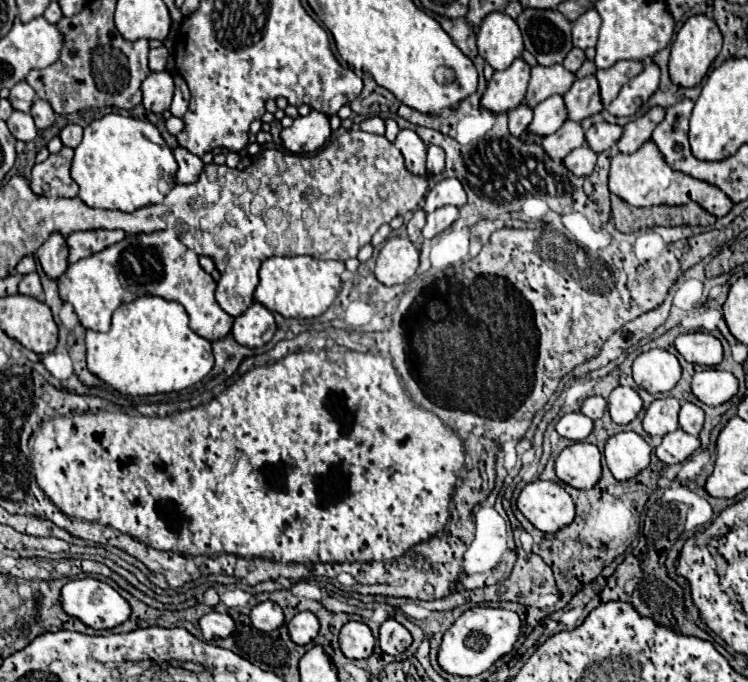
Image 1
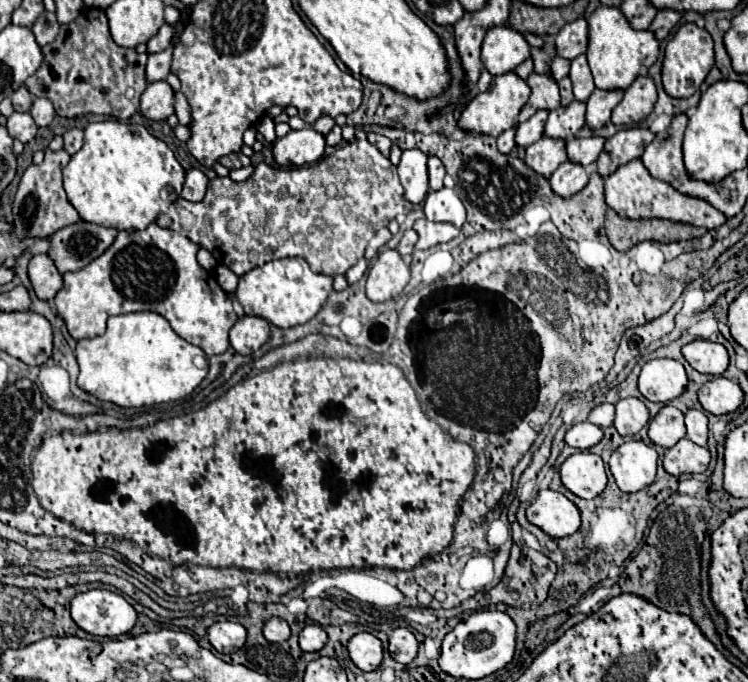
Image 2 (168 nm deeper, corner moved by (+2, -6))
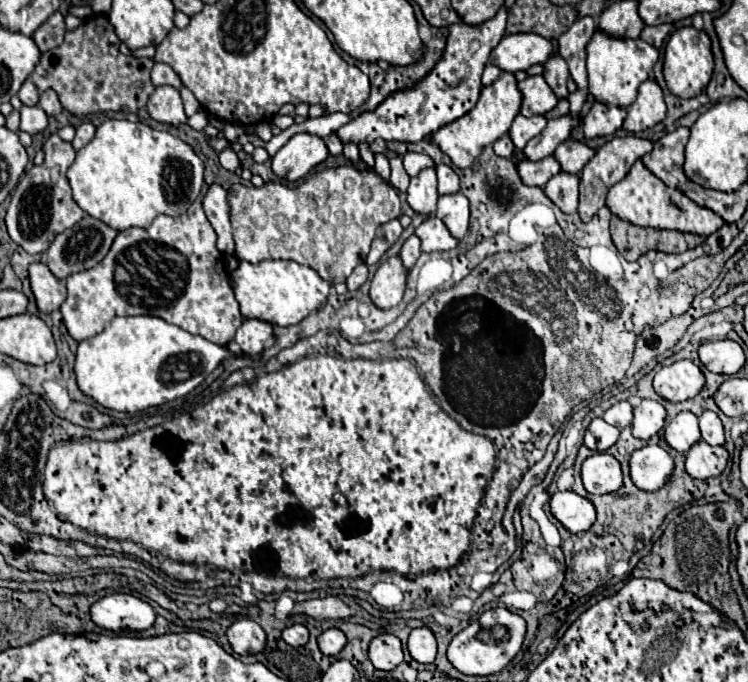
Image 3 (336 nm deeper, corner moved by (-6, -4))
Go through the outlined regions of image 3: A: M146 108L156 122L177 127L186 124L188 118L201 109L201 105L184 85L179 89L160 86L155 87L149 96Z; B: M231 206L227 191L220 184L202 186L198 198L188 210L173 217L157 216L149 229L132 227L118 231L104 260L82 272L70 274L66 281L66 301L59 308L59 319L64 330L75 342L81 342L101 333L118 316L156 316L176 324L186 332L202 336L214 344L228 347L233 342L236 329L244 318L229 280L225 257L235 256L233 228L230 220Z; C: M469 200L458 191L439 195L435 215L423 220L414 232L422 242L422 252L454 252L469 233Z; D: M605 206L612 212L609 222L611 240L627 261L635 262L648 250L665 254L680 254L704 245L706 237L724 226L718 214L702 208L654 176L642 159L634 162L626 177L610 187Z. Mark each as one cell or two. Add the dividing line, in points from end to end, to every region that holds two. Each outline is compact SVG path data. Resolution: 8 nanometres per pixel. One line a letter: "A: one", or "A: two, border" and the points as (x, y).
A: two, border (179, 89), (183, 110), (189, 116)
B: two, border (208, 186), (202, 196), (202, 209), (216, 235), (217, 250), (224, 257)
C: two, border (435, 214), (447, 229), (460, 243)
D: two, border (612, 215), (639, 227), (675, 229), (682, 232), (696, 233), (705, 237)

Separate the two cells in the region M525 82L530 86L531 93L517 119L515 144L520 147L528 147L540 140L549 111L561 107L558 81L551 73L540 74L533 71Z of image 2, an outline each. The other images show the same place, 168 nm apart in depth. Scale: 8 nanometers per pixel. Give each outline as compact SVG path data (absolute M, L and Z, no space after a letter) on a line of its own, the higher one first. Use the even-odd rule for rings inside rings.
M533 71L525 82L530 86L531 93L527 104L522 107L522 111L518 115L517 123L528 120L541 109L551 111L561 107L558 81L551 76L551 73L540 74Z
M541 109L524 122L517 123L515 132L515 144L520 147L528 147L540 140L543 136L544 127L549 111Z

